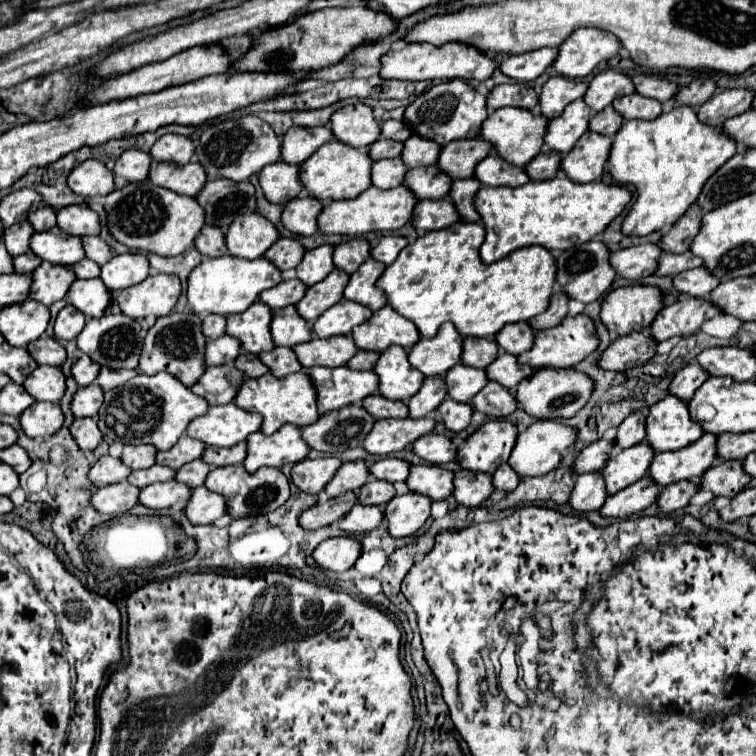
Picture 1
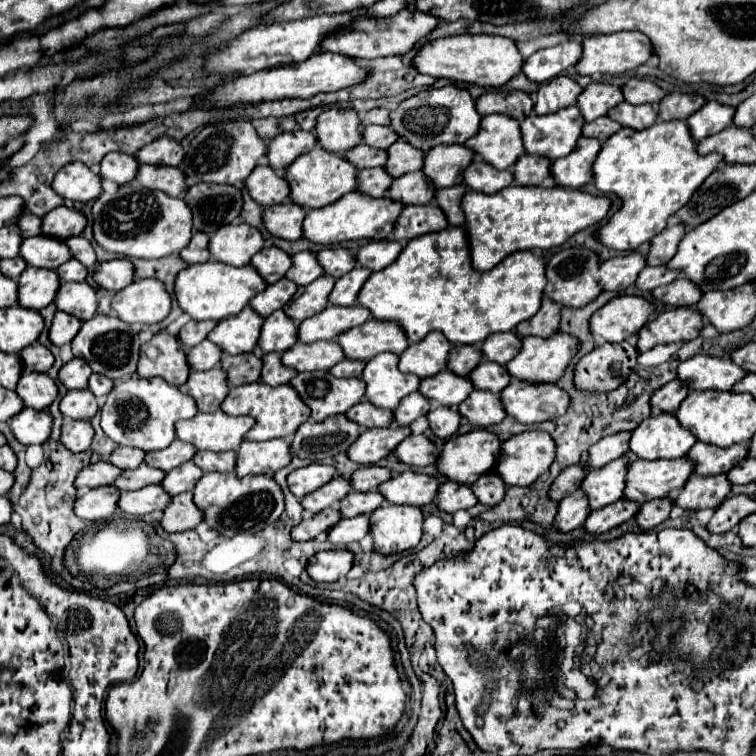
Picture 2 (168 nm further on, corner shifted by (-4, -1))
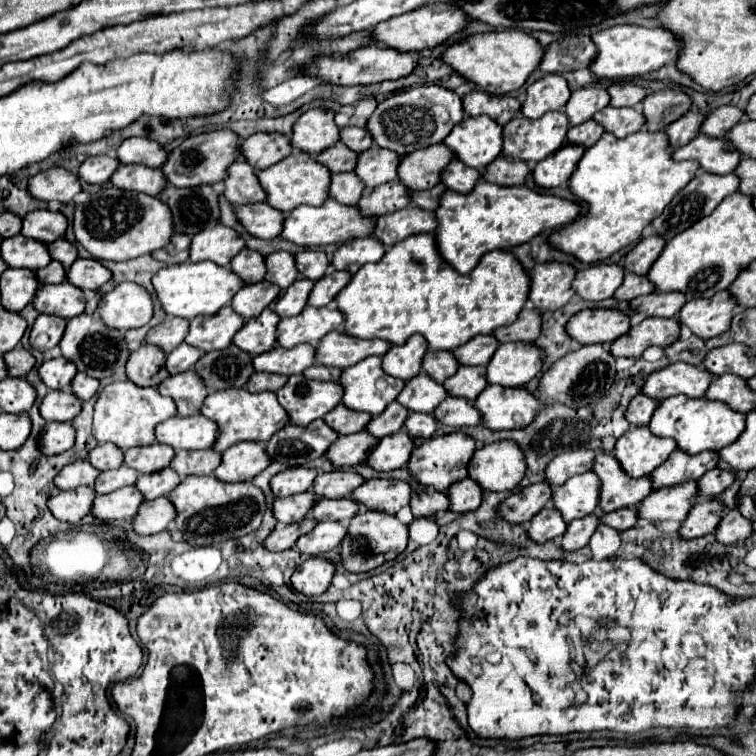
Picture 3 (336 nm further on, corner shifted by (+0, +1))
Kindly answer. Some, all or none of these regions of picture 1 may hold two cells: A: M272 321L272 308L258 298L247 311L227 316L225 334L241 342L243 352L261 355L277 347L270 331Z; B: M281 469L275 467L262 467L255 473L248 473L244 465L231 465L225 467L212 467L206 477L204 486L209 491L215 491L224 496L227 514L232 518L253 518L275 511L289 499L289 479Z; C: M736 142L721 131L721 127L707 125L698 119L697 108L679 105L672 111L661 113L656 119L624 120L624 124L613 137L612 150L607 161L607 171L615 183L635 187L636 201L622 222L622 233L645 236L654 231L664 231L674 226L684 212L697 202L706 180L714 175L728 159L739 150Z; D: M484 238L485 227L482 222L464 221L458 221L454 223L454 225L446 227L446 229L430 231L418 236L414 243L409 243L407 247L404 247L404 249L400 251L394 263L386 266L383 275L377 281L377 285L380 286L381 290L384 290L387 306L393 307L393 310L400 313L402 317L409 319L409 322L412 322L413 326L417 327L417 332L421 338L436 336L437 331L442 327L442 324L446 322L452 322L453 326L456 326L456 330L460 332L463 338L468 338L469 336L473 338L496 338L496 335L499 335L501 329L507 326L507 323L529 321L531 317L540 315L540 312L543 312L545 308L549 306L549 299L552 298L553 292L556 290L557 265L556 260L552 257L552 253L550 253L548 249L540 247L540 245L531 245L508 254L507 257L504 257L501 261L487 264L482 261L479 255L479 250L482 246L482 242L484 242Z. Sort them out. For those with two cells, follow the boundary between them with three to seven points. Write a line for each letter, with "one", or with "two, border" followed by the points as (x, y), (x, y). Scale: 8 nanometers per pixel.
A: one
B: one
C: one
D: one

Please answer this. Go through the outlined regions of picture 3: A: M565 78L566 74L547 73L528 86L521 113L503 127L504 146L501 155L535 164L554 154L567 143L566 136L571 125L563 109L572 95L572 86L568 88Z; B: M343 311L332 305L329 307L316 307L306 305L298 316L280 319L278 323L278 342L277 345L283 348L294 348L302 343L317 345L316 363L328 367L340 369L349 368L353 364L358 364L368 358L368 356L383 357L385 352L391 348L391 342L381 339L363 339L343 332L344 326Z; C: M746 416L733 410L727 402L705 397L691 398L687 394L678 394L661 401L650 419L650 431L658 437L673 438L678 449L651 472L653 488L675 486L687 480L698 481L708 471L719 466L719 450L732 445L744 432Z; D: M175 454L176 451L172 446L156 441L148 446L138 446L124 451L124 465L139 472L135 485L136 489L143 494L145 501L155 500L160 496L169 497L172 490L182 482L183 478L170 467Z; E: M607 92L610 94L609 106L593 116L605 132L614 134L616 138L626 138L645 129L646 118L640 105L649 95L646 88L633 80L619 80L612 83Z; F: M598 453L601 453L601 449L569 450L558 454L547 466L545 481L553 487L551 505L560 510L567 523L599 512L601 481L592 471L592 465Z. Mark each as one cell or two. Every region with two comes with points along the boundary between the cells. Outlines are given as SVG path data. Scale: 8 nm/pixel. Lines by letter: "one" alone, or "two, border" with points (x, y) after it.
A: two, border (562, 111), (550, 110), (535, 119), (528, 118), (521, 113)
B: two, border (341, 330), (328, 331), (316, 344)
C: two, border (678, 449), (683, 449), (689, 453), (697, 453), (706, 449), (718, 451)
D: two, border (169, 467), (164, 467), (158, 471), (139, 473)
E: two, border (609, 105), (611, 104), (616, 107), (639, 106)
F: two, border (591, 470), (576, 474), (553, 487)

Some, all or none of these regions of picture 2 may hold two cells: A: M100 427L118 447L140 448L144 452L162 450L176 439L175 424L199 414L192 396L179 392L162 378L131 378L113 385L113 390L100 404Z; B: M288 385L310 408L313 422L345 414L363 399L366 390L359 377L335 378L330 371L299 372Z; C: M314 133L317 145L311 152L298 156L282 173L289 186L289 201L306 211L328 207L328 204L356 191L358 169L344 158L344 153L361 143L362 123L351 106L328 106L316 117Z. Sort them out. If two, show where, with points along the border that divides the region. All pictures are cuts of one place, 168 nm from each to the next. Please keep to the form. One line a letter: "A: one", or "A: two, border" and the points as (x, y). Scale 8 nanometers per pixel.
A: one
B: one
C: two, border (317, 145), (328, 151), (343, 155)

